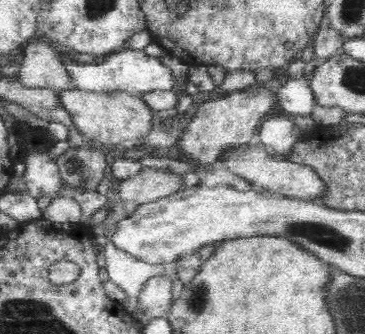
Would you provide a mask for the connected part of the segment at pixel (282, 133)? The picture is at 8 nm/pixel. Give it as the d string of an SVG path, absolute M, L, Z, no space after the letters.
M271 116L267 118L256 134L255 140L275 150L277 157L284 158L284 154L290 150L290 146L299 140L301 131L292 121L284 116Z

